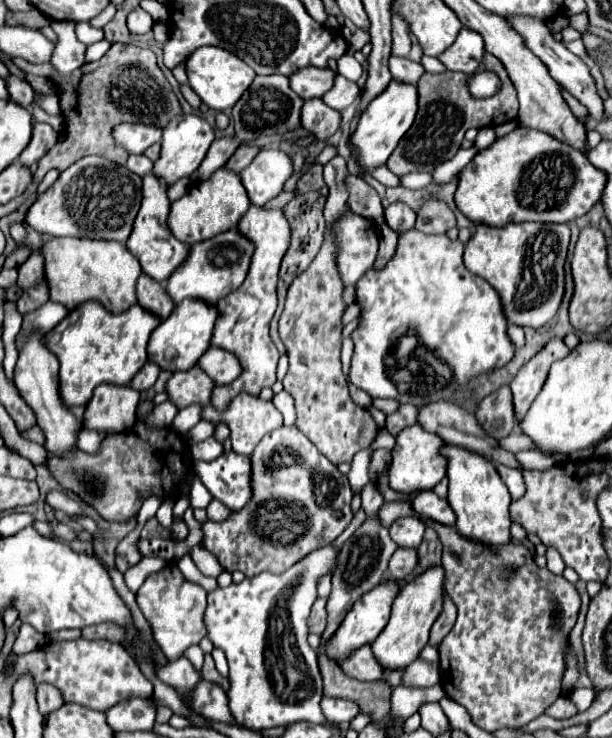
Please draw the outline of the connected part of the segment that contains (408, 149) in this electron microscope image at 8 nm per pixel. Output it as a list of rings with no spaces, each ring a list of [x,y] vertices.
[[[487,52],[483,56],[481,68],[477,68],[477,72],[497,72],[497,76],[501,80],[499,92],[489,98],[471,96],[469,88],[465,88],[465,80],[469,80],[469,76],[473,76],[473,74],[445,70],[441,74],[425,72],[421,76],[421,80],[417,82],[417,88],[419,88],[417,118],[415,118],[413,126],[409,128],[409,132],[401,138],[401,142],[395,148],[395,152],[391,154],[391,158],[387,160],[387,166],[393,174],[403,176],[413,170],[425,170],[425,168],[429,174],[433,174],[437,164],[443,164],[457,154],[461,140],[469,128],[495,126],[495,124],[499,124],[497,118],[503,118],[503,122],[517,118],[517,110],[519,110],[517,90],[513,88],[513,82],[509,80],[501,60],[497,60],[493,54]]]

